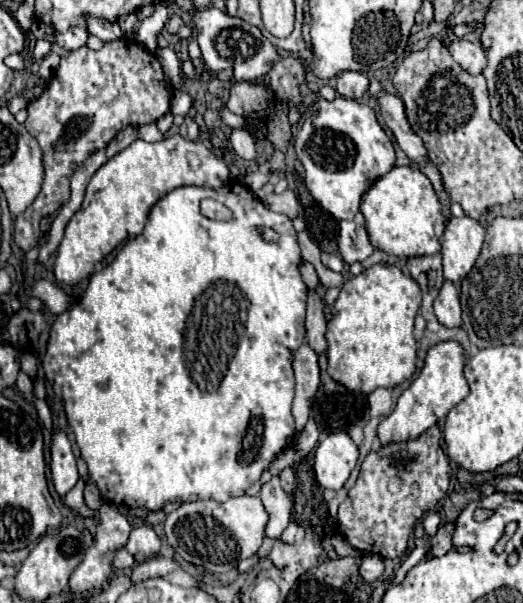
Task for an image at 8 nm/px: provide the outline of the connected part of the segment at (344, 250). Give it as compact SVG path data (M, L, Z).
M356 214L354 220L340 221L339 227L338 251L340 256L348 264L364 262L374 252L374 246L370 244L366 226L364 226L364 216Z

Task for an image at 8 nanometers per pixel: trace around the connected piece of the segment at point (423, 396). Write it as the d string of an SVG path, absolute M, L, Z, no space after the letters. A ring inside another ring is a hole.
M440 342L428 350L426 364L418 378L402 392L396 402L396 408L390 416L386 416L378 426L380 444L400 444L400 440L416 440L416 436L424 434L430 426L436 426L442 414L448 414L450 406L458 404L468 396L468 384L462 374L464 368L464 350L458 342ZM440 404L446 404L446 412Z

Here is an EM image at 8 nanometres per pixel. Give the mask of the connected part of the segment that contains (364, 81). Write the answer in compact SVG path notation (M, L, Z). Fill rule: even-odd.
M342 72L338 76L338 88L336 90L344 98L360 100L368 92L368 84L370 84L370 80L360 72Z

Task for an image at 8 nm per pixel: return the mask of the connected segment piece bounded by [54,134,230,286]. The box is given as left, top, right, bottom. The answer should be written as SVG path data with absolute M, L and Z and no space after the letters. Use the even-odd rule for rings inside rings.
M180 134L148 144L132 142L126 150L108 160L88 182L82 210L67 224L54 262L56 282L74 286L94 272L94 266L104 260L118 244L138 236L150 208L170 190L178 186L220 188L230 178L228 166L216 158L202 142L192 142Z

